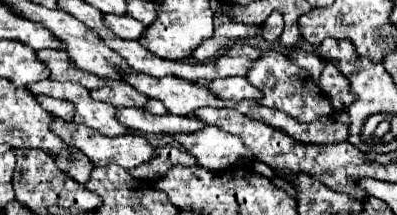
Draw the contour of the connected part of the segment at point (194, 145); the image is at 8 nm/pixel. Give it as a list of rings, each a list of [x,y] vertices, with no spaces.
[[[206,125],[206,131],[196,131],[194,135],[174,135],[174,139],[210,171],[224,171],[244,157],[260,161],[238,135],[226,133],[218,127]]]

